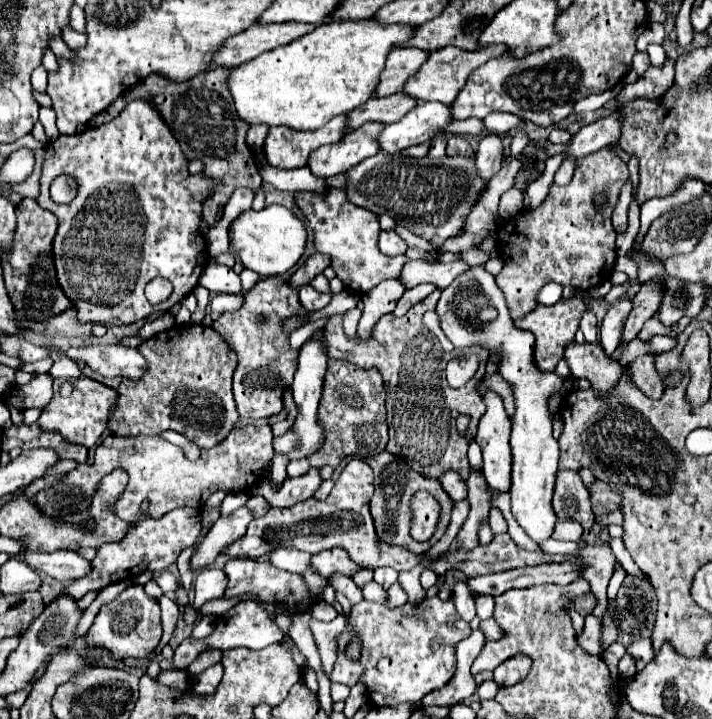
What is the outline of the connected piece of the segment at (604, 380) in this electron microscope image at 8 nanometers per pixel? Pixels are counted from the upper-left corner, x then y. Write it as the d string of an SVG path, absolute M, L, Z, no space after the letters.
M570 341L564 347L564 359L570 367L570 375L574 379L586 377L600 395L616 385L622 375L620 363L614 363L598 343Z

